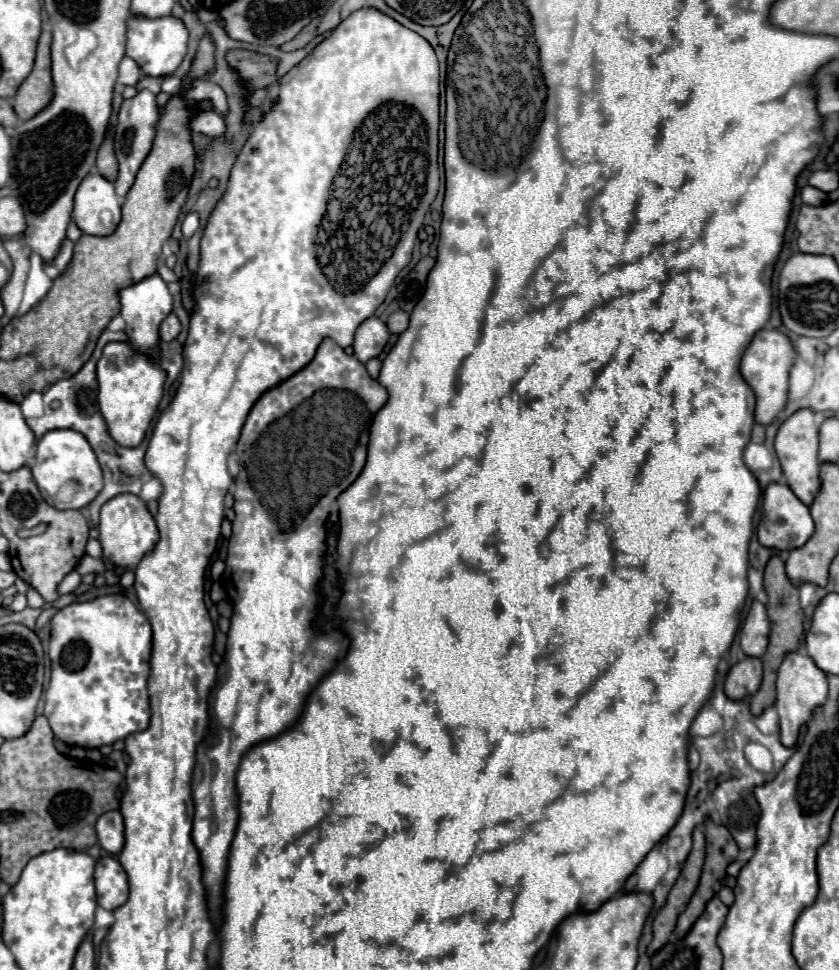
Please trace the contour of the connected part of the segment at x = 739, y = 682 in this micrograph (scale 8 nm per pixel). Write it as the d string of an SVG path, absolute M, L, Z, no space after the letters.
M744 658L734 664L726 676L726 696L730 700L744 700L758 692L762 684L762 662L756 658Z

